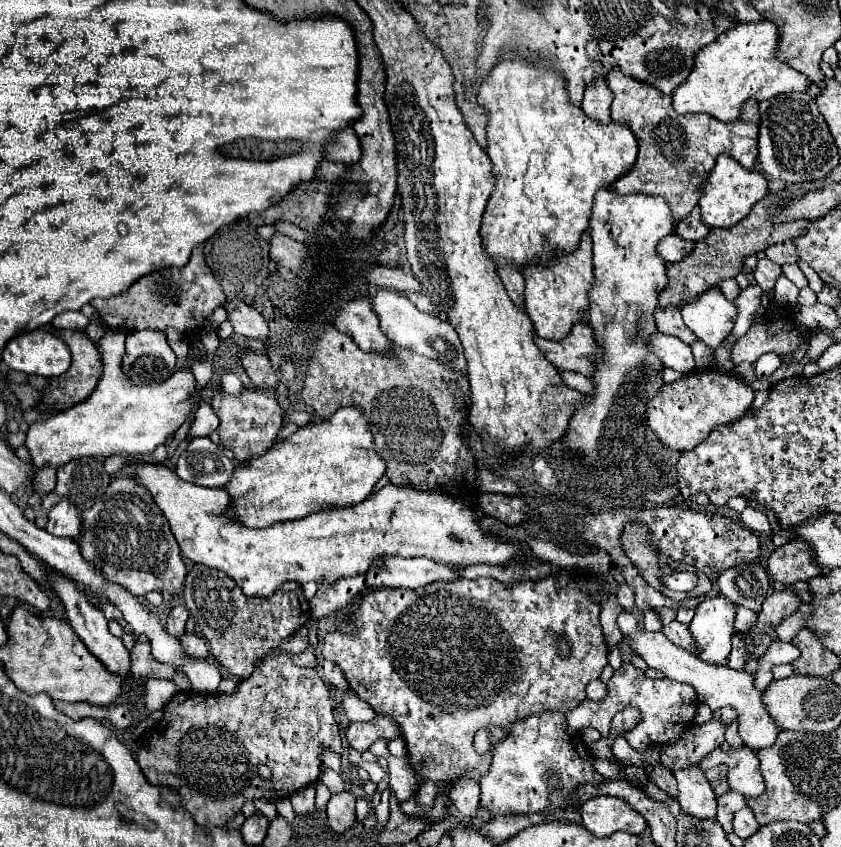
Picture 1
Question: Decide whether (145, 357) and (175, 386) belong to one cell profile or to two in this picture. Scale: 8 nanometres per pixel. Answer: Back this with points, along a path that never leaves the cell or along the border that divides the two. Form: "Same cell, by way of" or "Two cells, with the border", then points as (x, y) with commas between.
Two cells, with the border (128, 333), (125, 342), (126, 352), (122, 359), (122, 369), (133, 384), (152, 385), (155, 382), (165, 382), (165, 380), (171, 378), (176, 370)

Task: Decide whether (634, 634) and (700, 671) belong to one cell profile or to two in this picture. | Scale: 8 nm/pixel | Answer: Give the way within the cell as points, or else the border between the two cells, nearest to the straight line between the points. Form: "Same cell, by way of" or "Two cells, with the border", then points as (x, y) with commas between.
Same cell, by way of (700, 670)

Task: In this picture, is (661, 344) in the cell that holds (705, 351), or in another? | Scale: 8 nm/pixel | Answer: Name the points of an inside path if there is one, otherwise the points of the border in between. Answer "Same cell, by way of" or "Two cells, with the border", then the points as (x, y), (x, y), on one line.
Two cells, with the border (688, 373), (696, 366), (694, 356), (689, 345)

